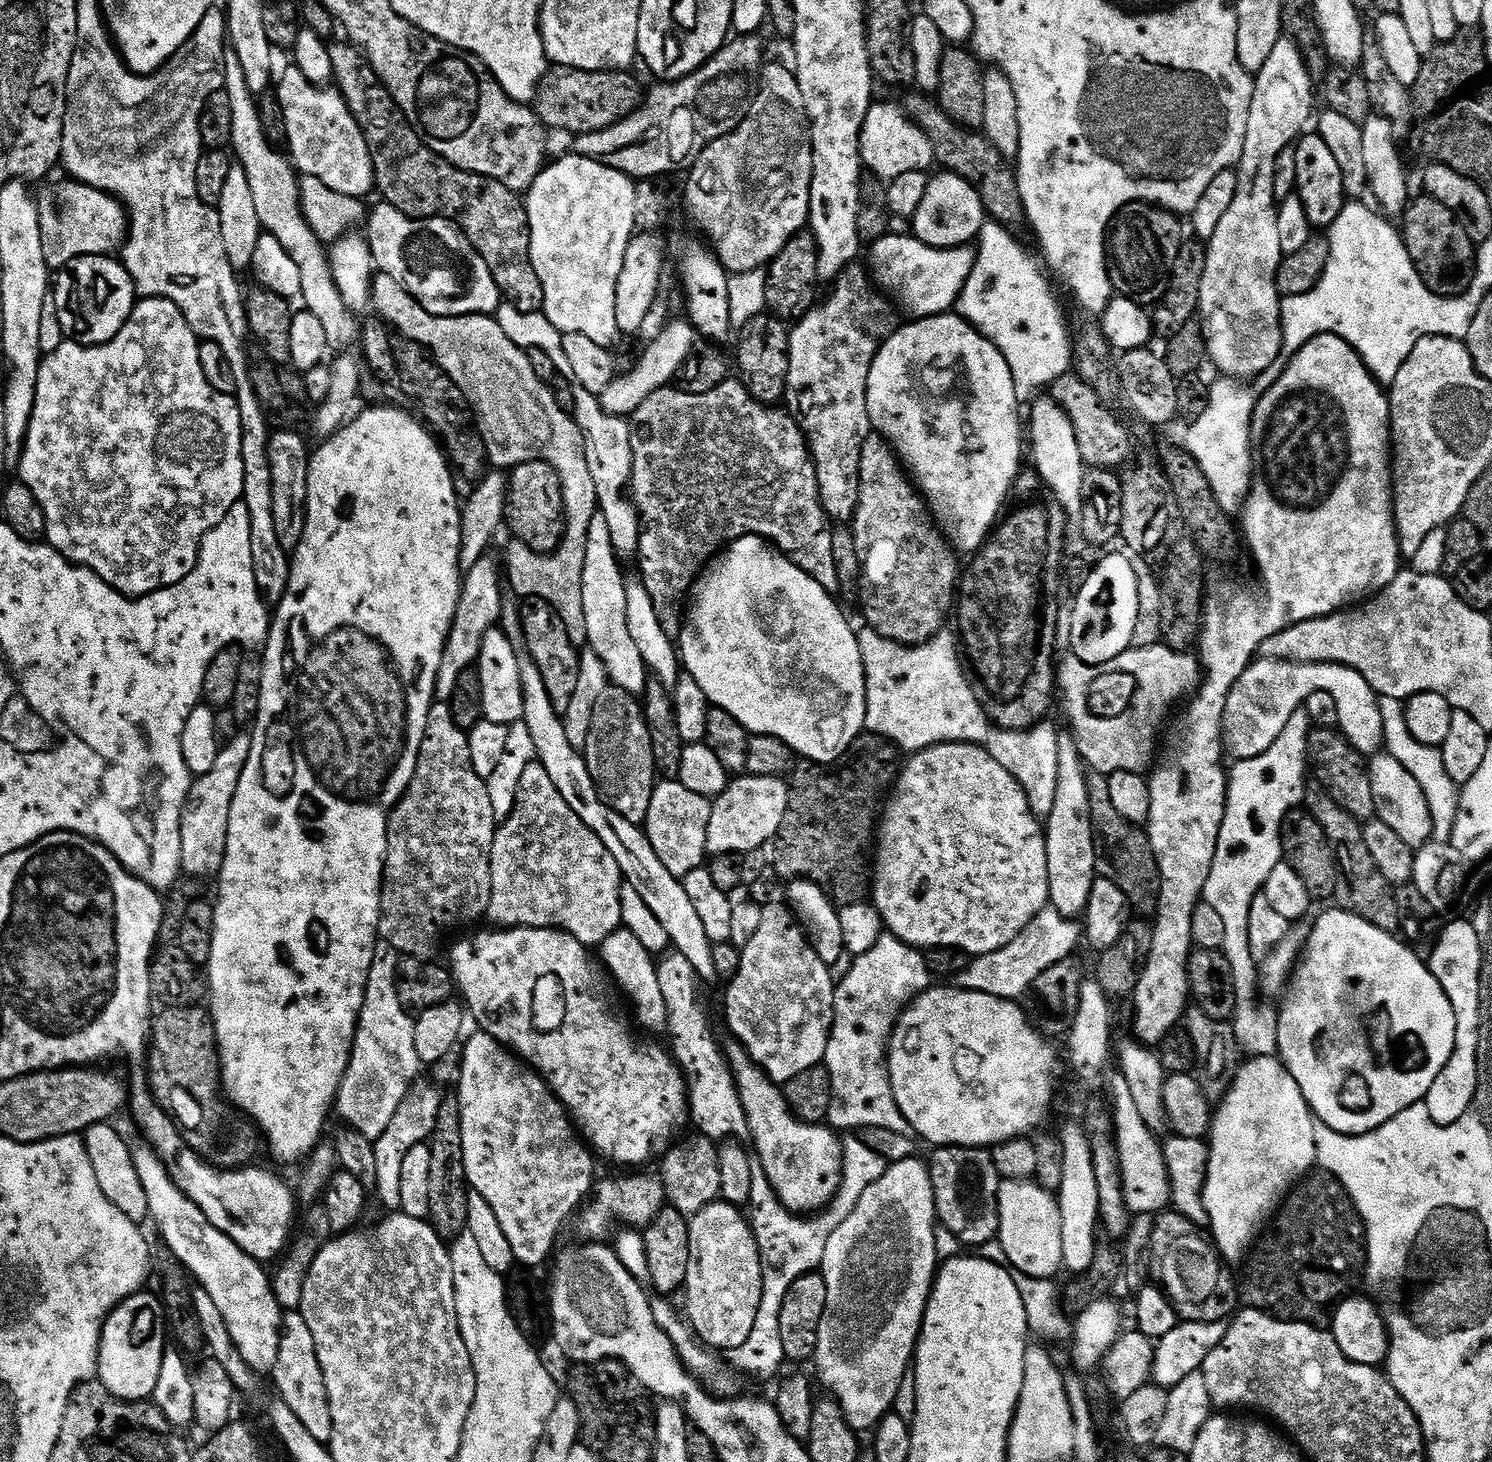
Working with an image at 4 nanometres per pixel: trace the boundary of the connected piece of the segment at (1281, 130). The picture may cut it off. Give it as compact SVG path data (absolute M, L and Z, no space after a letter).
M1291 38L1279 39L1270 50L1260 72L1255 73L1254 98L1250 102L1250 118L1246 122L1246 128L1250 128L1250 132L1258 132L1258 136L1250 134L1250 140L1244 142L1286 142L1291 145L1307 129L1304 127L1312 116L1312 76L1303 59L1305 57Z

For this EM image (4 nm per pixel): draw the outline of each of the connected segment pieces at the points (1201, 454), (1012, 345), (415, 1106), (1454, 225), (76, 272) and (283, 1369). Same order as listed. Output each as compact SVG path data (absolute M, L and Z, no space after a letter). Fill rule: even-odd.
M1220 384L1220 388L1216 388L1214 410L1209 410L1208 416L1204 416L1204 420L1192 430L1192 456L1200 464L1217 503L1228 510L1236 503L1237 507L1252 486L1254 452L1248 449L1247 436L1248 411L1253 408L1253 402L1236 397L1236 388Z
M996 222L988 224L984 230L981 229L975 266L967 280L972 288L976 288L976 300L968 304L968 292L964 289L958 301L958 310L968 323L975 325L999 347L1011 368L1017 403L1028 404L1035 399L1036 390L1045 389L1071 369L1074 342L1070 338L1063 310L1047 280L1038 272L1039 261L1026 260L1029 249L1021 245L1005 225ZM1018 286L1027 286L1029 302L1040 303L1039 306L1026 310L1016 290Z
M432 1086L428 1087L420 1096L416 1095L410 1094L401 1106L398 1106L398 1114L394 1114L394 1117L390 1120L390 1125L373 1143L376 1170L374 1183L378 1186L378 1196L381 1202L390 1212L399 1211L402 1202L401 1174L403 1159L406 1158L414 1146L427 1143L431 1139L434 1130L437 1128L438 1112L445 1098L443 1091L436 1092Z
M1423 194L1411 201L1405 207L1402 213L1404 219L1404 228L1402 227L1402 235L1404 237L1404 245L1410 254L1410 258L1414 262L1414 266L1418 270L1418 274L1424 280L1429 288L1436 290L1448 290L1444 288L1456 288L1464 279L1469 279L1470 273L1474 268L1474 241L1466 234L1466 230L1458 222L1458 218L1446 206L1442 206L1442 202L1435 200L1431 194Z
M111 255L82 256L72 261L66 275L68 277L61 282L60 288L64 292L72 292L68 296L68 308L72 311L72 324L76 327L77 338L84 346L110 342L122 330L138 303L137 281L123 263Z
M298 1310L292 1312L285 1311L282 1316L282 1331L280 1334L280 1349L275 1364L270 1369L270 1375L276 1379L276 1388L279 1399L286 1402L286 1406L290 1406L290 1410L294 1410L294 1414L298 1414L298 1419L302 1421L302 1426L306 1426L306 1430L314 1435L320 1443L328 1444L332 1436L334 1438L336 1427L332 1421L330 1414L330 1402L326 1394L326 1382L322 1374L322 1366L318 1362L318 1354L314 1346L314 1334L310 1334L310 1326L306 1326L306 1318L302 1318L302 1314Z

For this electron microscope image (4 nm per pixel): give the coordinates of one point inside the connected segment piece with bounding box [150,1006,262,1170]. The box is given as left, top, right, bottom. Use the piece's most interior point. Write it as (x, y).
(186, 1080)

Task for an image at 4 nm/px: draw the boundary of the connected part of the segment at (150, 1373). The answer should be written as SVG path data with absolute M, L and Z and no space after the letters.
M141 1290L126 1297L108 1313L100 1331L100 1383L120 1400L148 1400L154 1386L158 1386L158 1370L162 1370L166 1347L164 1336L166 1340L164 1305L159 1295Z

